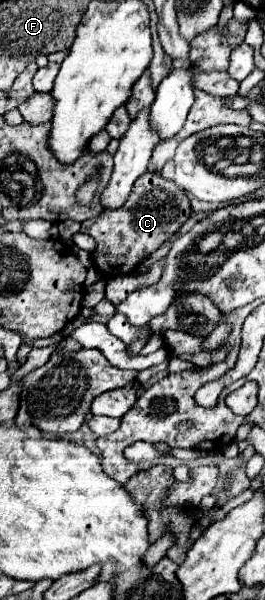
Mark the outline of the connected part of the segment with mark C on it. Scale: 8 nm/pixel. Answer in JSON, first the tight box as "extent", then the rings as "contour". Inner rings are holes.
{"extent":[81,171,191,275],"contour":[[[159,171],[143,173],[123,207],[115,211],[103,211],[95,219],[87,219],[81,223],[81,233],[91,235],[97,241],[97,249],[93,251],[95,267],[105,275],[129,275],[135,267],[139,267],[145,257],[159,249],[163,241],[167,241],[189,217],[191,205],[175,181],[165,179]]]}

